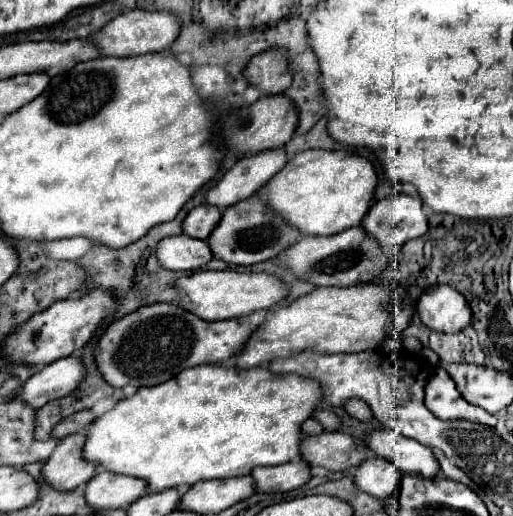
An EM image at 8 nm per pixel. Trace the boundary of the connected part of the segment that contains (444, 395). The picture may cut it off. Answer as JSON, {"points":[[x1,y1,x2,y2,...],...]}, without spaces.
{"points":[[435,367,429,377,429,385,425,385,425,405,441,419,473,421,487,427,497,425,497,419,493,415,485,413,481,407,463,401,463,397,455,389,453,379,449,377,449,373,445,373,443,367]]}

